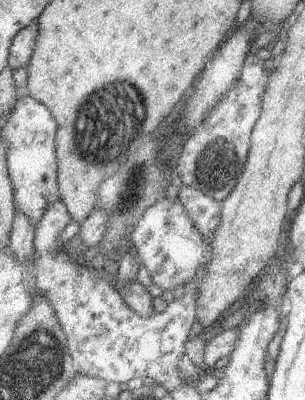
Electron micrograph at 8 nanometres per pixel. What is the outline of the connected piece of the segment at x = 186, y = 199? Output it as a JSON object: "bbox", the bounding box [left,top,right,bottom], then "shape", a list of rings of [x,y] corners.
{"bbox":[178,184,221,244],"shape":[[[184,184],[178,194],[178,200],[186,209],[189,219],[196,225],[205,241],[210,244],[214,230],[220,224],[221,203]]]}

